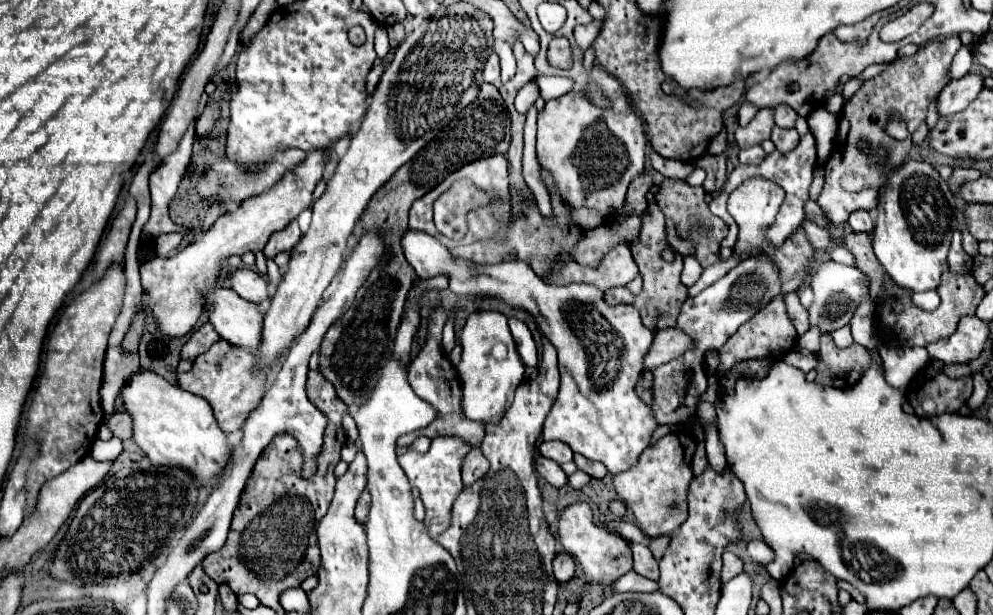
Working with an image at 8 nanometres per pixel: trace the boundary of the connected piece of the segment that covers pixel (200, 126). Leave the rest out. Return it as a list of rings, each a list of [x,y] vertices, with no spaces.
[[[208,103],[196,121],[196,137],[208,137],[218,119],[220,119],[220,105]]]

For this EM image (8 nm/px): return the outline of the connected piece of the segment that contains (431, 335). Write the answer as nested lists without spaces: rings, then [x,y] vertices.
[[[438,305],[432,309],[430,313],[430,319],[428,319],[428,335],[426,335],[426,343],[422,347],[422,351],[416,355],[416,359],[408,365],[408,381],[410,381],[410,387],[412,389],[418,389],[418,395],[424,395],[424,401],[432,403],[434,409],[438,411],[438,419],[434,423],[430,423],[428,427],[424,429],[418,429],[414,433],[408,433],[408,435],[402,435],[398,439],[398,445],[400,447],[408,447],[412,445],[414,439],[418,437],[440,437],[440,435],[456,435],[464,441],[468,441],[470,445],[480,445],[482,439],[484,439],[484,423],[476,423],[476,421],[468,421],[464,419],[464,413],[462,413],[462,391],[460,391],[460,379],[458,379],[458,373],[456,369],[452,369],[450,361],[444,357],[444,365],[442,365],[442,371],[440,371],[440,361],[442,361],[442,327],[446,323],[448,315],[446,311]]]

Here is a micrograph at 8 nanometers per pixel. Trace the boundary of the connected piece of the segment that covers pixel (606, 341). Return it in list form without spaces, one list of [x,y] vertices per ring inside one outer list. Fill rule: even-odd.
[[[408,229],[402,237],[402,251],[420,279],[446,275],[448,287],[456,295],[488,295],[508,303],[512,309],[526,311],[528,315],[532,315],[542,337],[548,337],[548,341],[556,347],[558,369],[560,369],[560,393],[544,421],[544,429],[542,429],[544,441],[558,439],[570,445],[574,453],[580,453],[590,461],[604,463],[612,475],[620,471],[628,471],[628,467],[632,467],[638,461],[640,453],[650,445],[650,437],[658,429],[658,423],[652,415],[652,407],[640,401],[640,397],[636,395],[636,381],[644,371],[642,361],[654,339],[654,333],[642,325],[636,307],[632,305],[610,307],[606,305],[602,291],[588,283],[570,283],[564,287],[552,287],[550,283],[544,283],[540,277],[536,277],[536,273],[530,269],[528,263],[516,261],[516,263],[498,263],[498,265],[478,265],[468,259],[454,259],[452,253],[440,241],[436,241],[432,235],[422,231]]]

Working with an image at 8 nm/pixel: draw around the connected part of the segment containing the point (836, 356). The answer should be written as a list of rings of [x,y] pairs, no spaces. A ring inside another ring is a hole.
[[[830,335],[820,337],[820,353],[818,353],[818,377],[820,385],[836,385],[848,381],[846,375],[852,375],[852,385],[866,373],[870,367],[868,349],[852,343],[850,347],[836,347]]]

